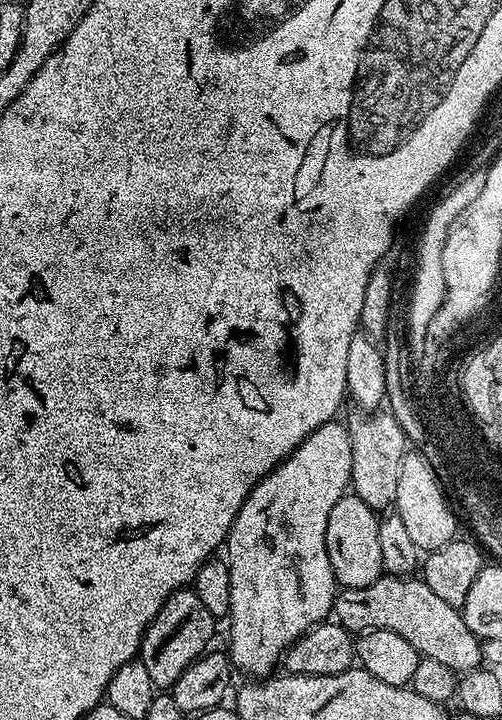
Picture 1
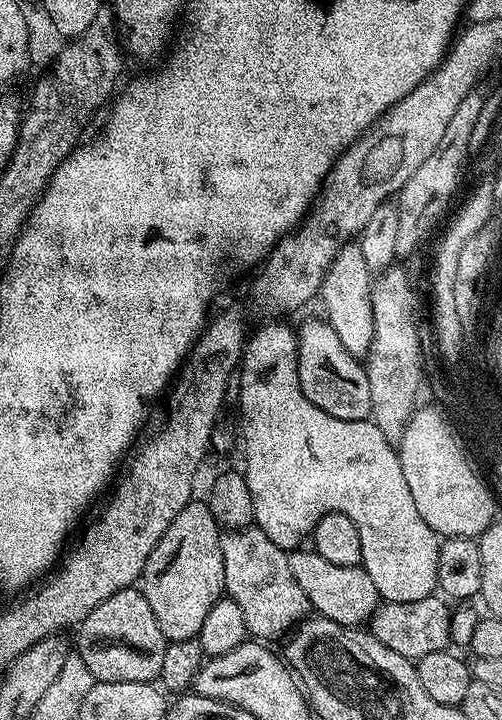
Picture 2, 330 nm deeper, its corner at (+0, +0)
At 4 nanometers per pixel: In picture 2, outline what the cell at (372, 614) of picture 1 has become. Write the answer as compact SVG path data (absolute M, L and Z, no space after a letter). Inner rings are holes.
M292 550L288 552L290 574L294 574L294 582L302 586L302 594L306 594L309 605L327 620L345 624L347 628L355 628L371 621L372 613L378 607L376 600L376 584L364 566L334 566L334 562L326 562L322 554L315 550Z

